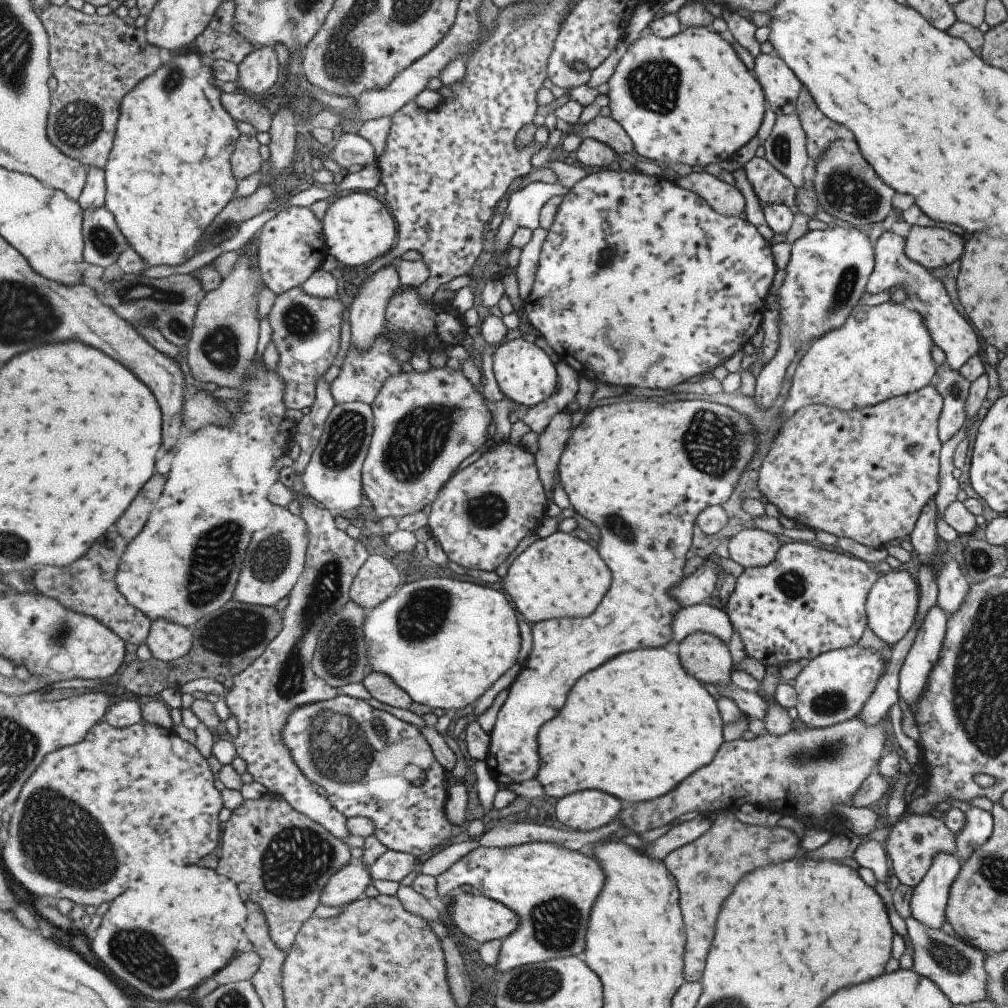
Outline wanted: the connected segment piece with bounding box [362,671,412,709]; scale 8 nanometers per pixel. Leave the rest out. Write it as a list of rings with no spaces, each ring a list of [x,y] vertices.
[[[371,671],[362,678],[362,684],[370,696],[381,704],[407,709],[412,703],[409,695],[393,683],[386,674]]]

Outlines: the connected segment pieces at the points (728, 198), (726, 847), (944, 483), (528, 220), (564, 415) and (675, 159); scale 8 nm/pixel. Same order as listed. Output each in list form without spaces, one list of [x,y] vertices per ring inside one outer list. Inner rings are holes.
[[[705,171],[677,177],[672,183],[700,196],[712,211],[724,217],[739,217],[744,212],[744,198],[738,189]]]
[[[732,812],[715,813],[714,821],[706,833],[699,838],[666,854],[665,868],[675,879],[679,892],[679,908],[685,924],[685,952],[683,952],[682,974],[685,982],[695,982],[703,972],[703,958],[713,938],[713,924],[723,898],[731,892],[735,882],[753,868],[765,864],[777,864],[800,852],[797,836],[789,828],[741,823]]]
[[[959,429],[957,434],[953,435],[946,443],[940,446],[938,461],[938,489],[933,496],[936,506],[936,514],[941,517],[949,503],[957,498],[959,484],[957,479],[951,476],[951,470],[954,466],[951,464],[951,456],[955,450],[956,444],[965,437],[963,429]]]
[[[538,182],[529,183],[521,190],[513,190],[509,195],[507,207],[502,212],[502,220],[494,236],[492,246],[494,258],[498,260],[504,256],[504,252],[511,247],[509,239],[519,226],[529,228],[530,231],[539,228],[537,219],[539,210],[551,196],[563,196],[567,193],[568,190],[565,187]]]
[[[567,410],[555,413],[538,438],[538,449],[533,456],[546,500],[552,498],[551,485],[554,483],[558,458],[575,423],[576,416]]]
[[[685,27],[674,37],[667,37],[666,39],[657,38],[653,34],[639,36],[626,48],[606,83],[609,86],[609,92],[606,96],[609,99],[607,106],[610,108],[610,117],[621,125],[639,156],[661,162],[661,164],[683,163],[691,167],[697,165],[704,167],[734,158],[734,154],[739,150],[739,147],[745,146],[748,140],[756,136],[761,118],[763,118],[765,112],[765,106],[763,106],[765,99],[756,78],[745,68],[729,43],[723,40],[720,34],[714,33],[710,28],[705,27]]]

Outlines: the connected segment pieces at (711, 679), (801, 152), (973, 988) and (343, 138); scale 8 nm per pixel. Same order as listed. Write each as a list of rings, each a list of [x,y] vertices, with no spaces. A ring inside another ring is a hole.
[[[694,632],[678,644],[680,665],[701,686],[731,684],[732,662],[727,645],[707,633]]]
[[[795,112],[777,115],[769,135],[761,145],[764,148],[764,159],[797,189],[795,202],[798,210],[812,216],[814,206],[802,186],[803,168],[807,166],[808,157],[806,136]]]
[[[913,917],[906,918],[904,922],[907,936],[913,944],[911,969],[938,986],[952,1005],[989,1000],[984,969],[985,955],[979,949],[944,934],[941,929],[927,928]]]
[[[343,133],[340,135],[336,140],[335,146],[324,156],[329,160],[333,160],[344,171],[351,164],[364,167],[375,163],[376,160],[374,148],[357,133]]]

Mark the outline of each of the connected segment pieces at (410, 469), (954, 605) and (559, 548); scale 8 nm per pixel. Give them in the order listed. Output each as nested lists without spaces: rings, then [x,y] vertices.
[[[430,366],[423,374],[401,372],[385,379],[370,404],[372,433],[360,470],[363,494],[379,520],[385,517],[399,520],[431,504],[438,490],[459,466],[459,462],[463,462],[488,441],[487,427],[492,418],[484,402],[483,396],[475,392],[461,372],[450,370],[446,366],[439,369]]]
[[[948,556],[936,572],[936,605],[949,616],[959,608],[968,584],[957,567],[955,559]]]
[[[553,532],[529,544],[510,564],[502,580],[505,592],[509,594],[513,608],[523,615],[527,622],[547,619],[585,618],[589,616],[607,592],[610,585],[610,572],[595,547],[571,536],[570,533]]]

